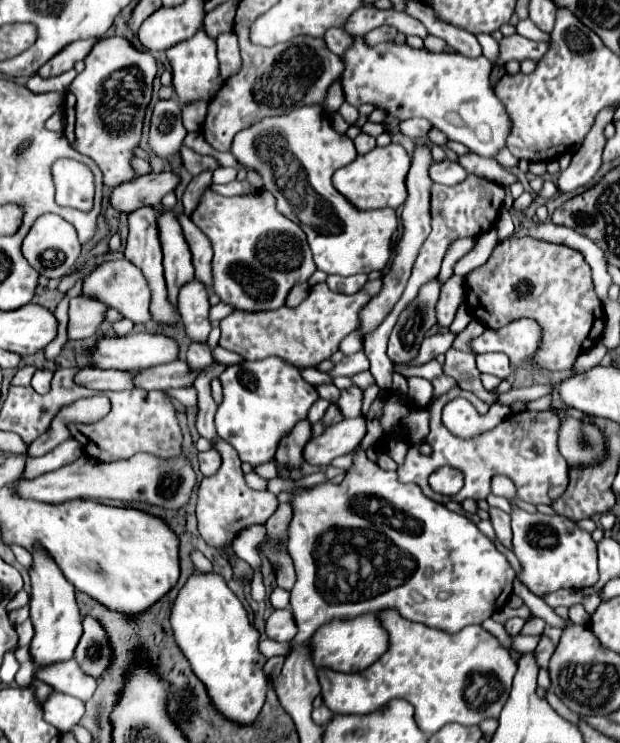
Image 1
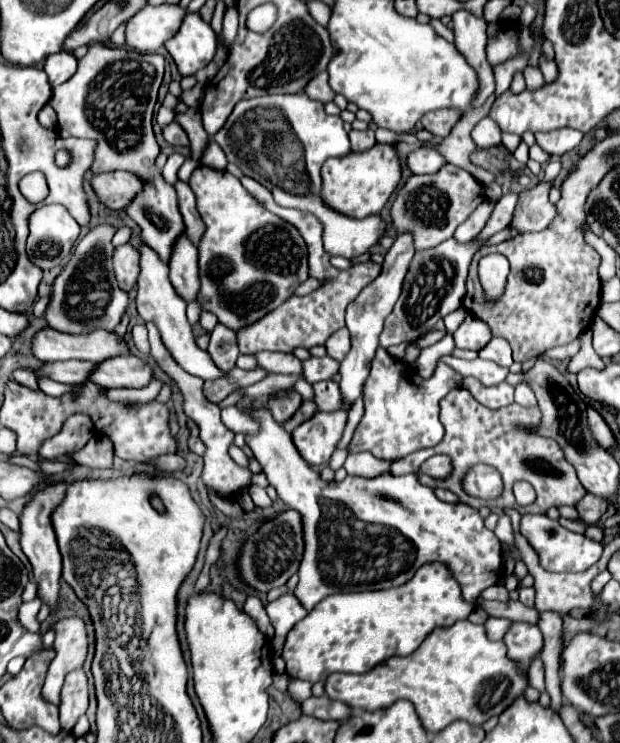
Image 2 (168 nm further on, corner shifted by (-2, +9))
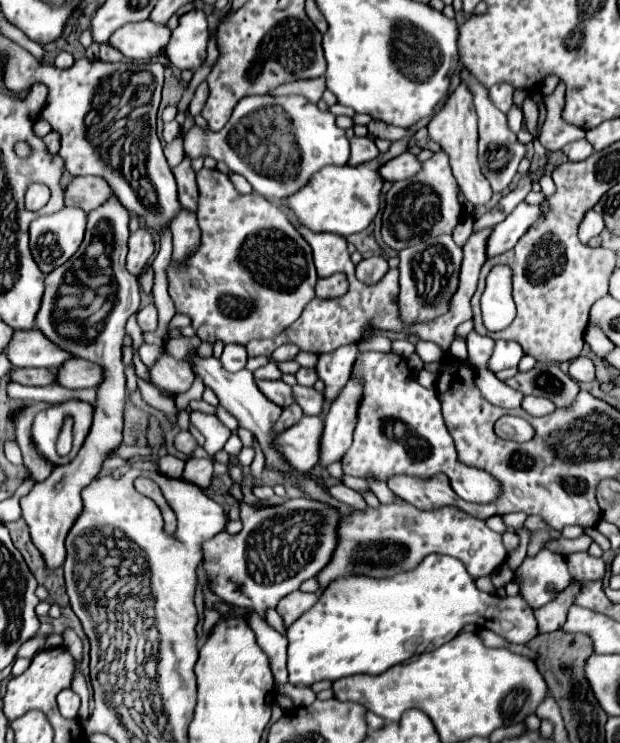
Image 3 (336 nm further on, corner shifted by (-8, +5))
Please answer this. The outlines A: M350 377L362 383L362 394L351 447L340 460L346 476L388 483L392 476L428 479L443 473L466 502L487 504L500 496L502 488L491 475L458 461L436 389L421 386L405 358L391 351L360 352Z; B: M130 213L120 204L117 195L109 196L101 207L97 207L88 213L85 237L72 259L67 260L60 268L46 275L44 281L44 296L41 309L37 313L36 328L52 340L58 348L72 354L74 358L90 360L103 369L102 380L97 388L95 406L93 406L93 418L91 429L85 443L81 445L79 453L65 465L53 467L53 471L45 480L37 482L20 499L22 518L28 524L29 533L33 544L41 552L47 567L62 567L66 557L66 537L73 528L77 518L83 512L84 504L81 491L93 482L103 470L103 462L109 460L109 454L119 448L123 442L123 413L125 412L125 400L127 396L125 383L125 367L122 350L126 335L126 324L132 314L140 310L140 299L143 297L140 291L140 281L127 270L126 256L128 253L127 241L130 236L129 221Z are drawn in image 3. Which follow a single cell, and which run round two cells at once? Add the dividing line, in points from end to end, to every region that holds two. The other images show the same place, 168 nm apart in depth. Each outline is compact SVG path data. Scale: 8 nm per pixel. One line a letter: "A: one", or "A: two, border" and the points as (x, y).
A: one
B: one

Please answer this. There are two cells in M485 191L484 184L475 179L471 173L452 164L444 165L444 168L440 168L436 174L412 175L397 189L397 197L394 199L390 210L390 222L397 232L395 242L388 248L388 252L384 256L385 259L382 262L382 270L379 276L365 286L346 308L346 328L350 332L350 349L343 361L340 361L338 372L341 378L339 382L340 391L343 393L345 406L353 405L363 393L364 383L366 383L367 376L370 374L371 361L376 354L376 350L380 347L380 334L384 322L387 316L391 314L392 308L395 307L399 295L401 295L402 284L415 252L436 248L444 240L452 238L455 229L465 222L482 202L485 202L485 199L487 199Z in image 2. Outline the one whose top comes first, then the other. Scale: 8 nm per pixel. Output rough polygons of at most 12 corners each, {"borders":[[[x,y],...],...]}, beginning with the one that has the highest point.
{"borders":[[[452,164],[412,175],[390,222],[416,251],[452,238],[487,199]],[[397,233],[382,270],[346,308],[345,406],[362,395],[380,334],[415,256]]]}

